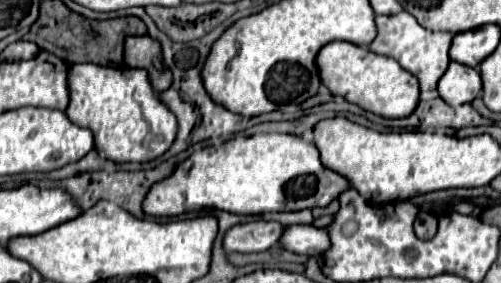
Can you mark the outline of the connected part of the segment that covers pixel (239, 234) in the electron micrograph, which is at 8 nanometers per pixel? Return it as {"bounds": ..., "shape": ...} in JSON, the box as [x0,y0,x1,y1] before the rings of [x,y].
{"bounds":[223,221,283,253],"shape":[[[251,221],[231,227],[223,237],[223,249],[227,253],[257,253],[279,243],[283,225],[275,221]]]}

